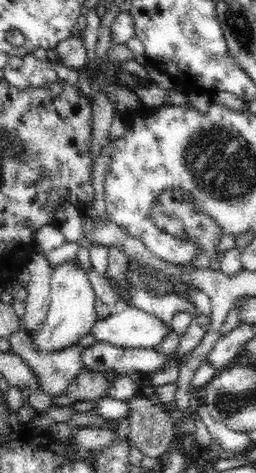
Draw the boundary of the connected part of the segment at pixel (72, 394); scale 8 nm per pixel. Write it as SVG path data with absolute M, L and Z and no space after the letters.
M82 370L62 395L52 399L52 405L63 408L74 405L78 401L94 402L106 396L108 390L108 380L104 372Z

